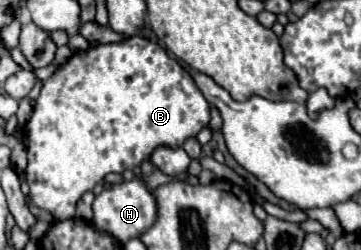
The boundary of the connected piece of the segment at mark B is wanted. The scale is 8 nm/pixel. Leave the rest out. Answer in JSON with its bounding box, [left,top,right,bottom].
[25,35,209,221]

